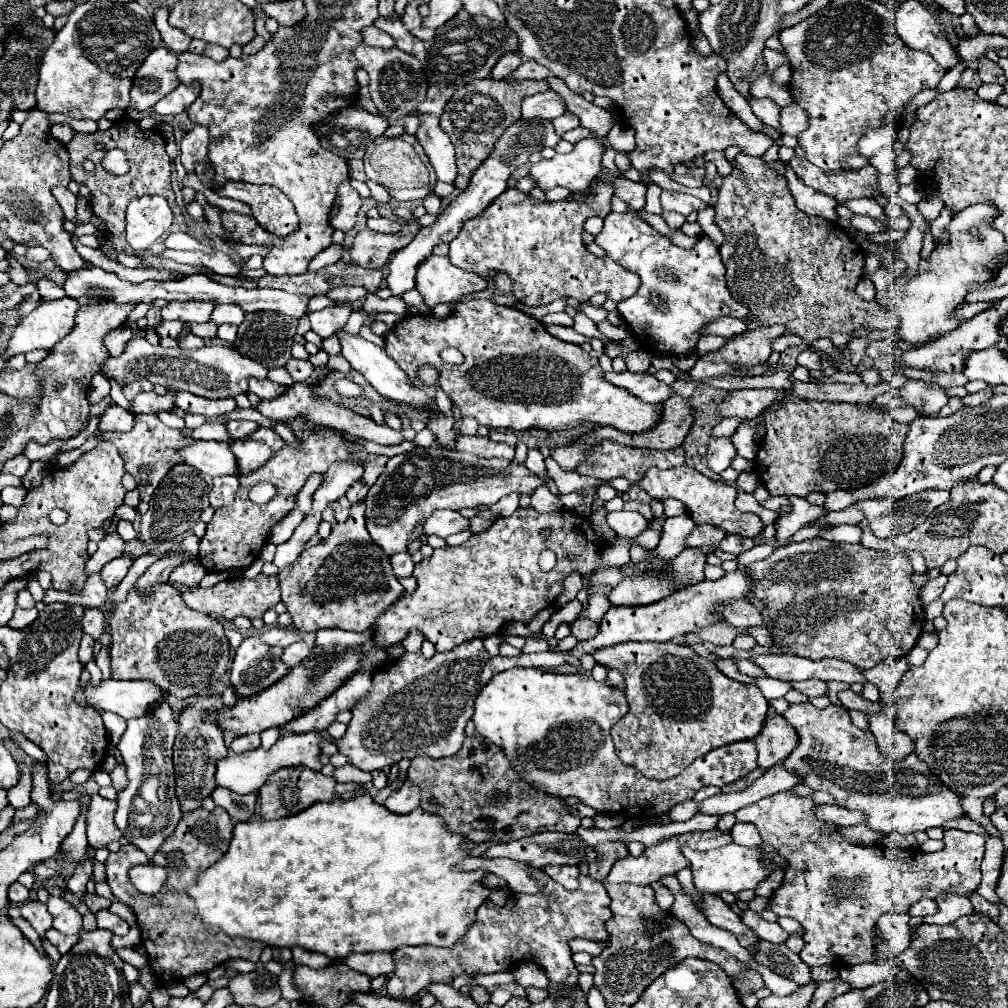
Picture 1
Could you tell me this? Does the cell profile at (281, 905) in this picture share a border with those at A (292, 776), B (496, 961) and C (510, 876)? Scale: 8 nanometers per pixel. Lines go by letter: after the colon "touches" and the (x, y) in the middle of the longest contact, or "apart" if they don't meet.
A: touches (296, 812)
B: touches (444, 946)
C: touches (466, 871)

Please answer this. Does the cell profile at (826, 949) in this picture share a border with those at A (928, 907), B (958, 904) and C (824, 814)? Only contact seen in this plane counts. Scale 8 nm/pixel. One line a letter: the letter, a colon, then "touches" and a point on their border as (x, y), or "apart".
A: touches (922, 898)
B: touches (952, 893)
C: touches (822, 820)

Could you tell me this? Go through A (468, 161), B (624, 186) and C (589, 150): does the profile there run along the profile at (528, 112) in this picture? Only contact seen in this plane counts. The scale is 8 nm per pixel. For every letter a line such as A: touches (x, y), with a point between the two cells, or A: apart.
A: touches (528, 96)
B: apart
C: apart

